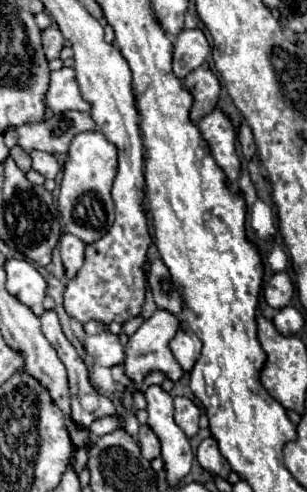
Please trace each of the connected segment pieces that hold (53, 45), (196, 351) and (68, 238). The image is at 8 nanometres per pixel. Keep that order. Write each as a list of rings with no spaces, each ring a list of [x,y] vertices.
[[[47,27],[43,31],[43,47],[45,47],[47,59],[59,57],[59,53],[63,49],[63,41],[65,39],[63,39],[63,35],[61,35],[61,31],[57,27]]]
[[[181,321],[181,327],[177,331],[177,335],[171,339],[169,343],[173,357],[177,359],[177,363],[189,373],[193,369],[193,365],[197,363],[197,359],[201,357],[201,339],[189,329],[189,325],[185,321]]]
[[[65,233],[61,243],[59,243],[59,251],[61,251],[61,259],[63,259],[63,265],[65,265],[67,277],[73,277],[77,273],[77,269],[83,265],[85,243],[77,235]]]

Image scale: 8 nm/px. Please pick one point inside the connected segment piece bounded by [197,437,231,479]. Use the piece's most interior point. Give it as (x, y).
(208, 454)

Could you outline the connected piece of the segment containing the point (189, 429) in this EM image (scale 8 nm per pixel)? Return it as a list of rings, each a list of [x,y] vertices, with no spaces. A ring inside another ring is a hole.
[[[175,397],[175,423],[187,437],[193,437],[199,431],[199,409],[191,399]]]

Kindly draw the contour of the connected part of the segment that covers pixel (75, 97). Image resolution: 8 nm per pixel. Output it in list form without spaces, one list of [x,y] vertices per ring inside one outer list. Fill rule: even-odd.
[[[61,67],[51,73],[51,83],[47,91],[47,107],[53,113],[63,111],[85,111],[89,113],[89,103],[83,101],[79,93],[79,85],[75,79],[75,69]]]

